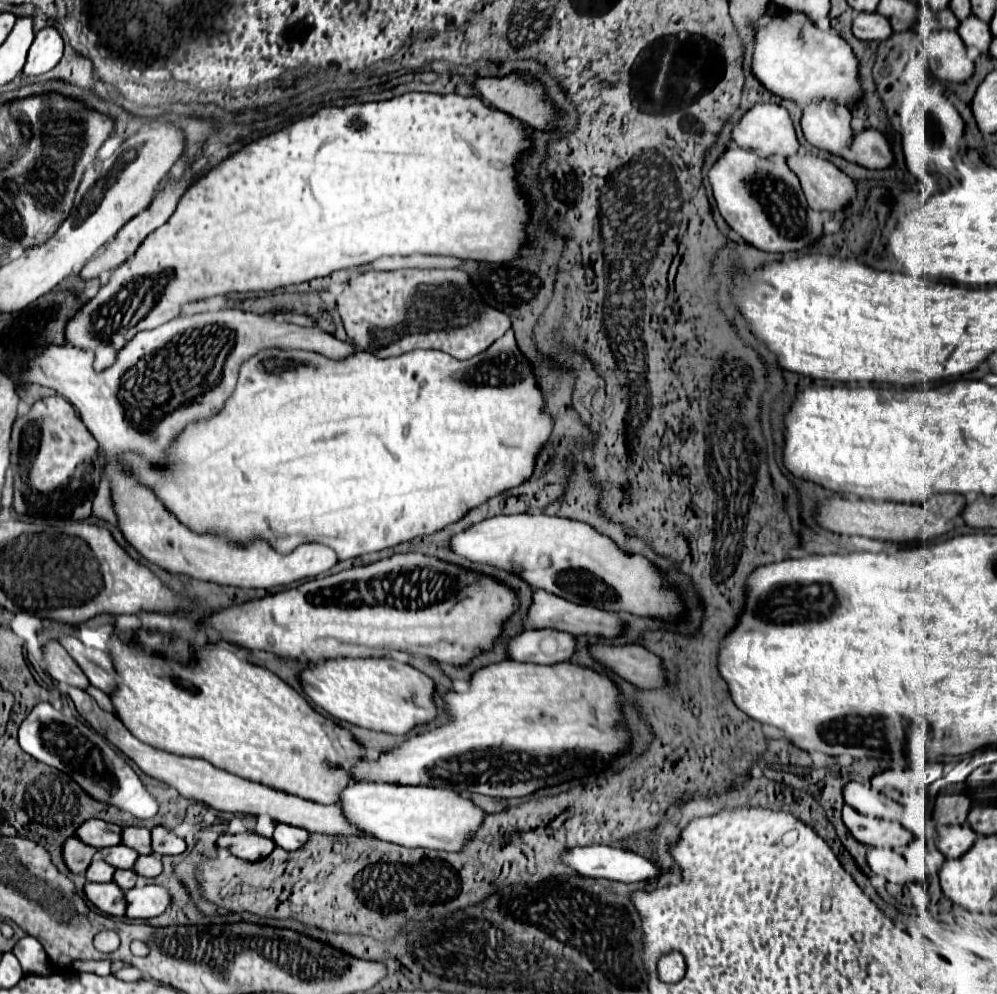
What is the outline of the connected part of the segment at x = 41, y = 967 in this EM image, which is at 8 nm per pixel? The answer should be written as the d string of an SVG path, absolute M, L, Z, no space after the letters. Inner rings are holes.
M24 936L24 938L14 946L14 956L18 958L24 974L38 974L38 976L50 974L48 956L46 956L42 944L40 944L36 938Z

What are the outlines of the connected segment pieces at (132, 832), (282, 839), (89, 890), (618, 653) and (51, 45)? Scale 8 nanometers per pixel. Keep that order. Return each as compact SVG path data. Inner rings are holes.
M130 826L122 830L122 844L134 848L138 854L150 854L152 852L152 838L150 830L144 826Z
M280 822L280 824L276 824L272 840L276 846L280 846L284 850L296 850L308 840L308 832L302 828L296 828L296 826L286 826Z
M88 882L84 886L84 892L88 900L104 914L110 914L114 918L122 918L126 914L126 898L124 898L126 892L116 888L114 882L108 882L108 884Z
M598 640L588 646L588 654L594 662L612 670L616 676L636 684L638 688L660 688L664 686L664 674L660 658L636 644L614 646Z
M56 28L40 30L30 46L28 60L24 66L24 76L34 78L54 70L62 58L62 50L64 50L64 42Z

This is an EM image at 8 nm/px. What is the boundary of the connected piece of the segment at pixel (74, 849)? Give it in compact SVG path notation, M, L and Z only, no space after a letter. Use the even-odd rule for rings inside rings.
M70 838L64 842L64 860L74 874L84 874L86 868L90 866L90 862L94 860L96 852L98 852L96 848L82 844L82 840L78 840L78 838Z

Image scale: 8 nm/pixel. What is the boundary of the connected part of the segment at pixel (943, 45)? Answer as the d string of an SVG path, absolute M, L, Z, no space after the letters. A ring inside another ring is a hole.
M932 32L928 44L928 62L936 78L948 82L964 82L974 72L974 62L966 56L958 32Z

